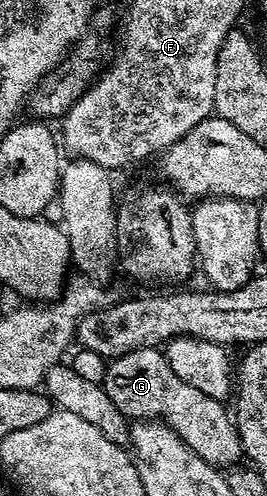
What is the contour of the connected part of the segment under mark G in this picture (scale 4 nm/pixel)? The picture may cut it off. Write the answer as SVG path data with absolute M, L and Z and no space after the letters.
M159 347L130 350L130 354L109 359L107 366L102 387L122 415L138 422L158 420L168 424L174 434L178 434L178 438L182 438L182 442L186 442L186 446L210 466L228 470L241 463L244 447L229 409L227 412L221 401L182 382L182 378L170 370L170 362Z

